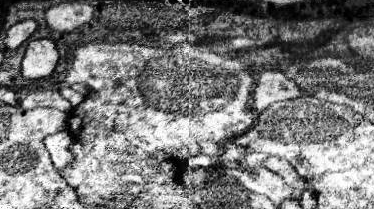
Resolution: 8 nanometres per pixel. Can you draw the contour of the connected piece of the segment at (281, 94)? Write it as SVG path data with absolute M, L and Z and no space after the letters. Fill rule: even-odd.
M277 69L263 71L259 75L259 81L257 81L257 87L253 93L253 107L261 113L275 101L297 99L303 93L305 91L293 79L289 79L283 71L277 71Z

